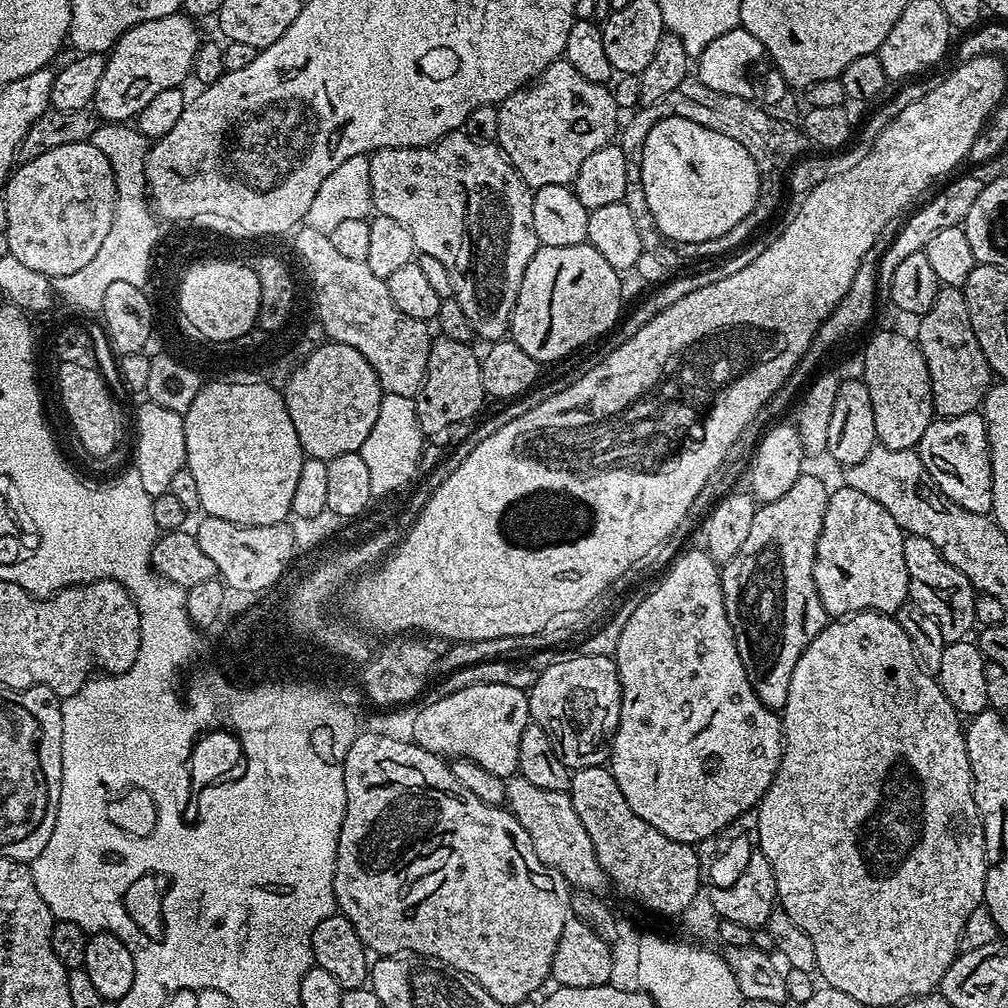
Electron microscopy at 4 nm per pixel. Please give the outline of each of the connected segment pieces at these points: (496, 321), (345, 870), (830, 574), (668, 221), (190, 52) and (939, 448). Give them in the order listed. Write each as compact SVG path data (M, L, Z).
M457 130L449 132L447 136L443 136L442 139L437 140L435 144L427 144L424 148L379 148L378 151L371 153L370 156L370 190L372 191L373 209L375 209L379 215L385 216L386 218L394 218L394 222L398 222L401 226L406 226L406 230L410 230L410 238L414 238L414 246L416 247L417 253L424 253L433 258L438 258L439 262L442 262L442 265L445 266L446 270L449 272L450 280L453 282L453 297L458 302L458 306L462 306L466 318L470 318L470 326L472 327L473 333L475 333L479 339L481 336L481 338L484 339L484 342L495 342L497 340L505 339L505 337L509 335L512 327L512 311L516 305L518 290L522 286L522 278L526 274L526 266L530 266L530 258L534 258L536 249L541 247L541 245L534 234L534 214L532 213L533 189L529 188L528 184L518 174L518 170L514 170L514 166L506 159L504 153L500 151L500 145L495 142L476 140L474 137L469 136L467 132Z
M365 730L356 735L344 759L344 785L346 810L342 818L342 830L338 834L334 894L337 909L352 923L365 949L377 957L415 954L441 960L454 971L477 980L486 994L490 994L490 998L506 1006L520 1004L527 996L534 995L543 986L544 979L547 981L552 975L552 959L562 938L562 926L566 926L570 918L570 885L560 872L546 867L542 858L534 854L534 842L530 842L530 834L522 830L507 807L481 802L475 794L466 790L466 786L462 786L462 782L458 782L458 778L454 778L451 767L441 757L422 750L415 742L398 742L397 739Z
M840 486L840 489L833 491L828 498L826 506L826 518L822 518L822 534L816 543L816 561L814 562L814 586L818 586L818 598L822 598L822 606L828 612L829 617L843 618L853 612L883 612L885 614L895 614L903 604L909 599L908 595L908 575L906 574L906 554L902 554L902 546L904 545L905 533L898 526L898 522L894 522L894 518L890 518L890 514L886 514L886 510L882 510L882 506L878 506L878 502L874 502L874 498L870 498L866 494L862 494L862 490L854 490L847 486Z
M678 116L658 122L650 134L646 135L641 172L646 203L650 206L650 213L654 216L660 235L668 242L677 240L680 244L693 246L718 238L742 222L759 198L759 170L750 150L746 150L740 140L718 134L718 130L708 129L698 122Z
M183 11L175 12L170 14L166 18L154 18L153 20L147 20L142 22L138 26L134 26L130 30L126 30L126 34L122 34L122 38L118 38L118 42L114 45L112 49L107 53L107 60L105 62L105 70L102 71L101 81L98 82L98 88L94 99L94 111L101 121L104 122L128 122L136 117L142 110L142 106L146 106L150 103L150 98L154 98L154 94L158 94L161 90L170 90L171 88L181 87L185 82L184 79L189 79L192 63L196 57L196 51L200 48L202 43L202 37L200 37L200 32L196 29L198 26L197 21L191 16L187 16Z
M979 411L933 419L932 424L926 426L926 434L922 434L918 451L922 458L922 466L926 466L930 478L936 483L936 489L942 494L946 494L946 498L950 498L950 502L958 502L958 506L962 506L962 510L971 510L974 514L986 516L991 513L992 463L988 449L988 427L984 425L983 415Z

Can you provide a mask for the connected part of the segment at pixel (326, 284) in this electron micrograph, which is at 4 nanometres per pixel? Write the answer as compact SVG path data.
M304 226L295 236L296 252L304 259L312 275L312 284L316 287L316 312L320 315L317 316L318 322L326 330L328 340L354 346L376 371L384 392L415 397L424 384L430 346L434 339L433 333L428 333L429 325L423 320L402 314L402 310L398 310L398 306L394 306L388 297L387 280L373 274L368 264L354 262L345 258L339 250L334 250L326 232Z

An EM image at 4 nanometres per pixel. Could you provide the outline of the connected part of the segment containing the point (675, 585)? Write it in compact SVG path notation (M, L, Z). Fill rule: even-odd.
M707 551L688 552L680 556L668 568L668 573L660 580L660 585L628 612L626 626L622 626L622 634L618 638L615 661L620 679L622 706L618 730L612 739L610 771L618 782L618 790L622 790L622 798L630 802L630 810L642 818L642 822L650 822L654 830L666 834L666 838L674 838L674 842L698 845L701 840L710 838L722 830L728 823L734 822L744 812L751 812L764 799L766 790L772 785L774 774L780 765L784 753L784 726L781 717L773 709L761 702L754 694L748 681L746 670L742 666L742 658L738 654L738 646L734 642L734 630L730 626L730 618L726 614L724 595L720 585L721 569L709 558Z

